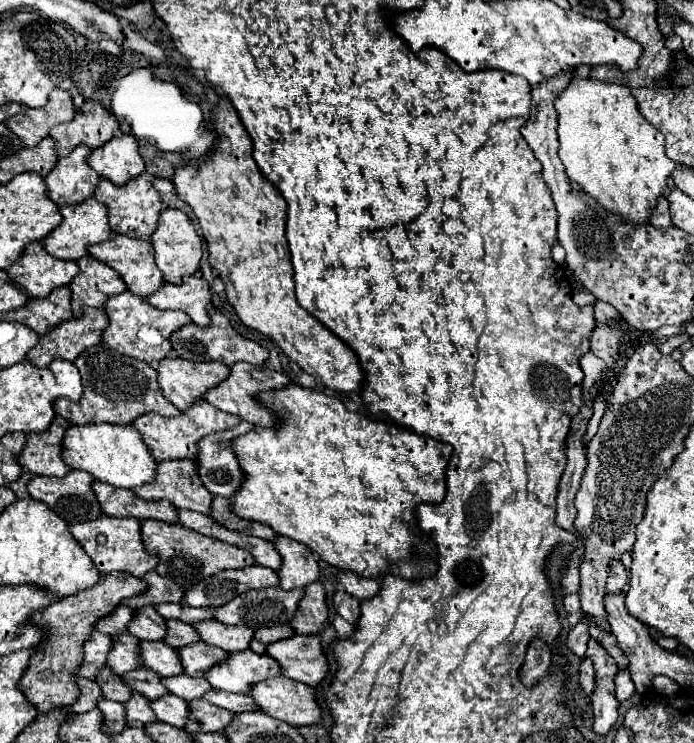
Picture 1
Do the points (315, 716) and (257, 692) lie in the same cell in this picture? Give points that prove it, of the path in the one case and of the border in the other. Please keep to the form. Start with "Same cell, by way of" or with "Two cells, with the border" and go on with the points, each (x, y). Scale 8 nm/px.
Same cell, by way of (295, 718), (289, 712)

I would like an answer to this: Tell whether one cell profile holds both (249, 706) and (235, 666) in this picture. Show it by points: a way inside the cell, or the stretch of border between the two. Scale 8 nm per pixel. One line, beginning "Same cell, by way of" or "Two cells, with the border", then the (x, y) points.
Two cells, with the border (212, 689), (237, 694), (249, 693)

